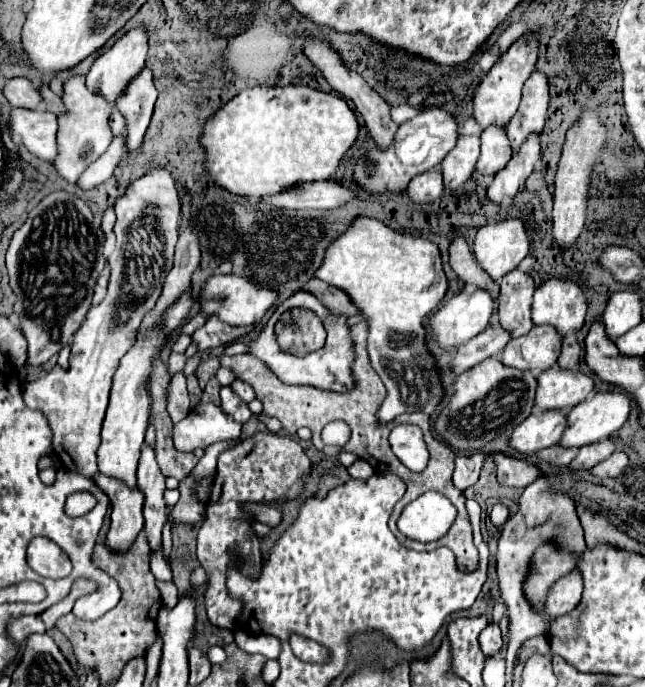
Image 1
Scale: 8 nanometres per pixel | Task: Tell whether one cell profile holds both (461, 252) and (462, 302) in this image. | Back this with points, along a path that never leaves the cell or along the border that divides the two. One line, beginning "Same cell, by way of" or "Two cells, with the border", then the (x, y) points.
Two cells, with the border (462, 285), (474, 285), (476, 288), (484, 289), (484, 292), (491, 294), (491, 299), (494, 303), (492, 319)

